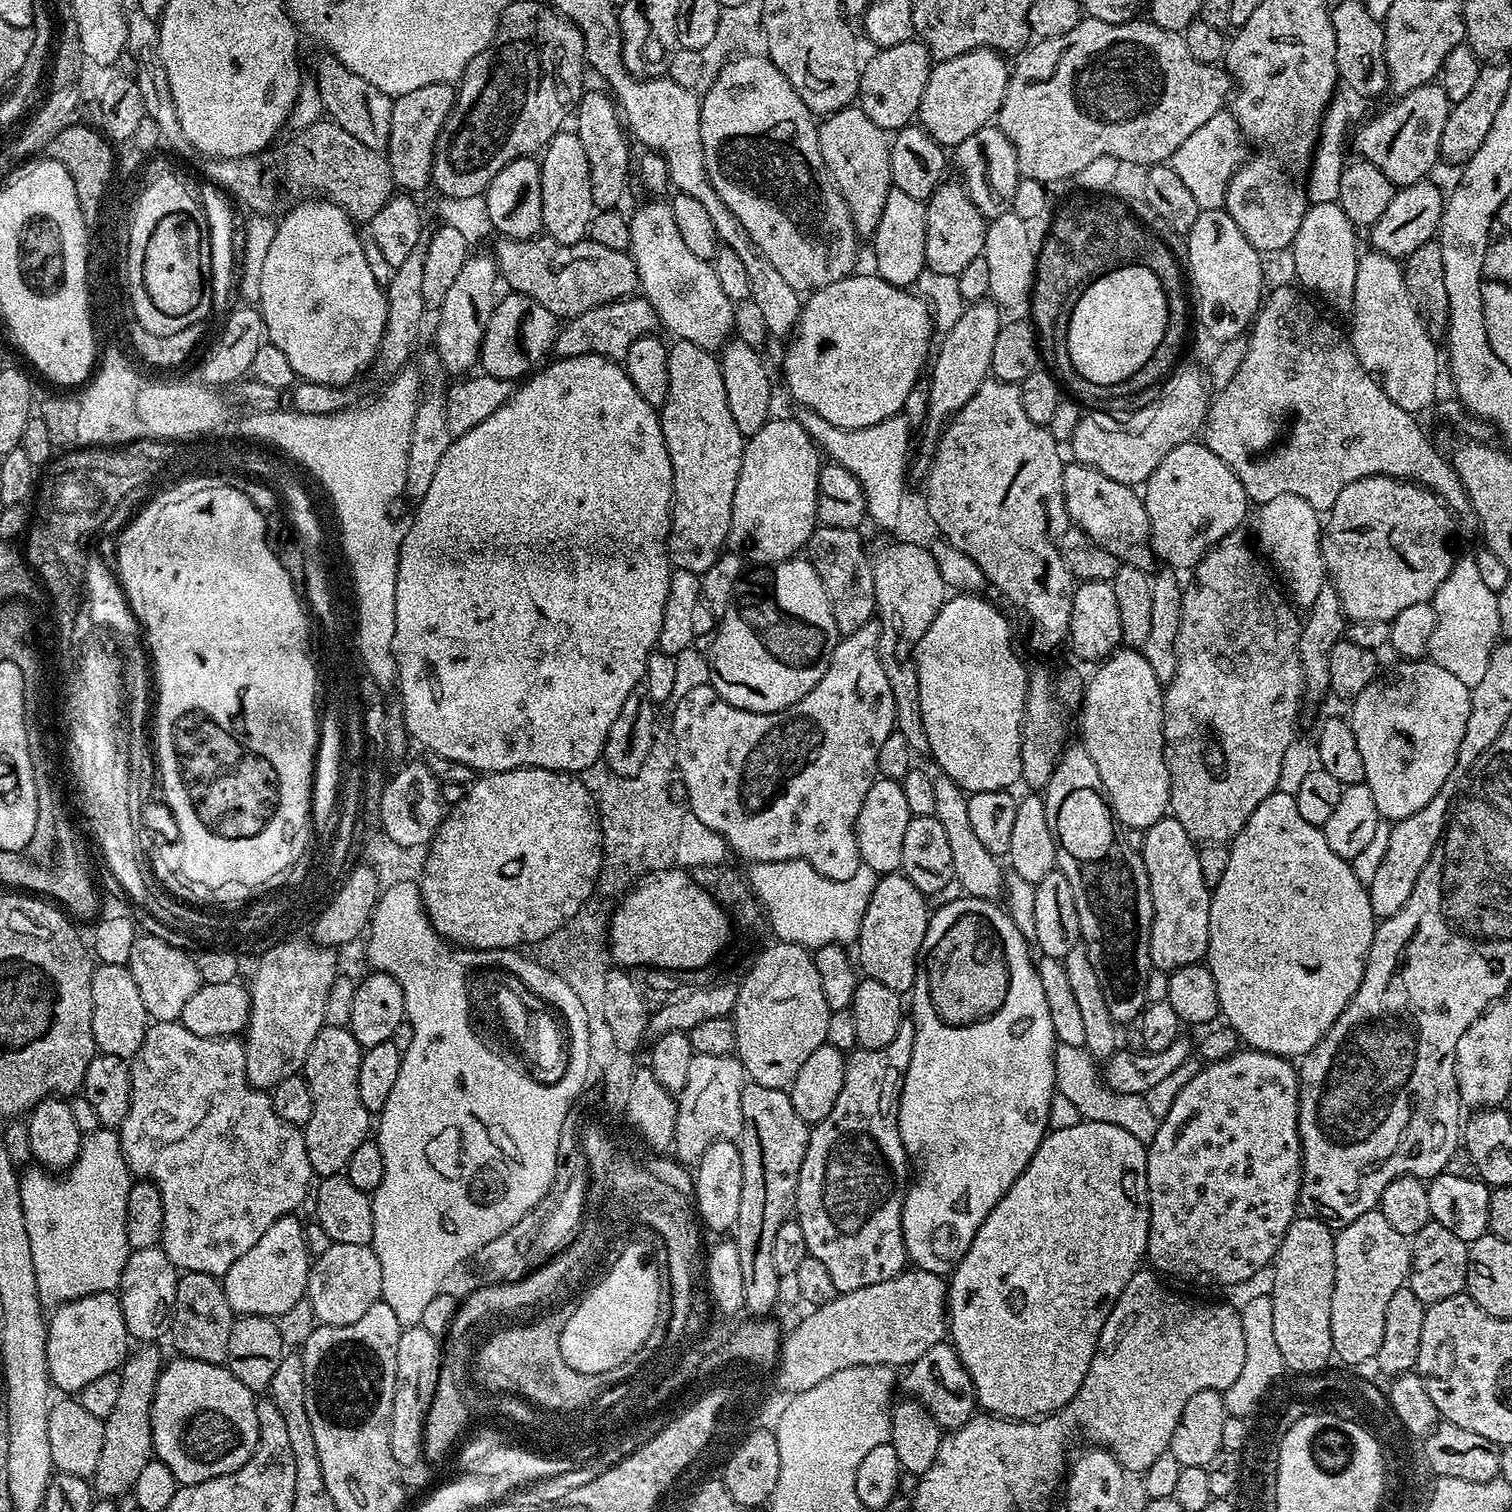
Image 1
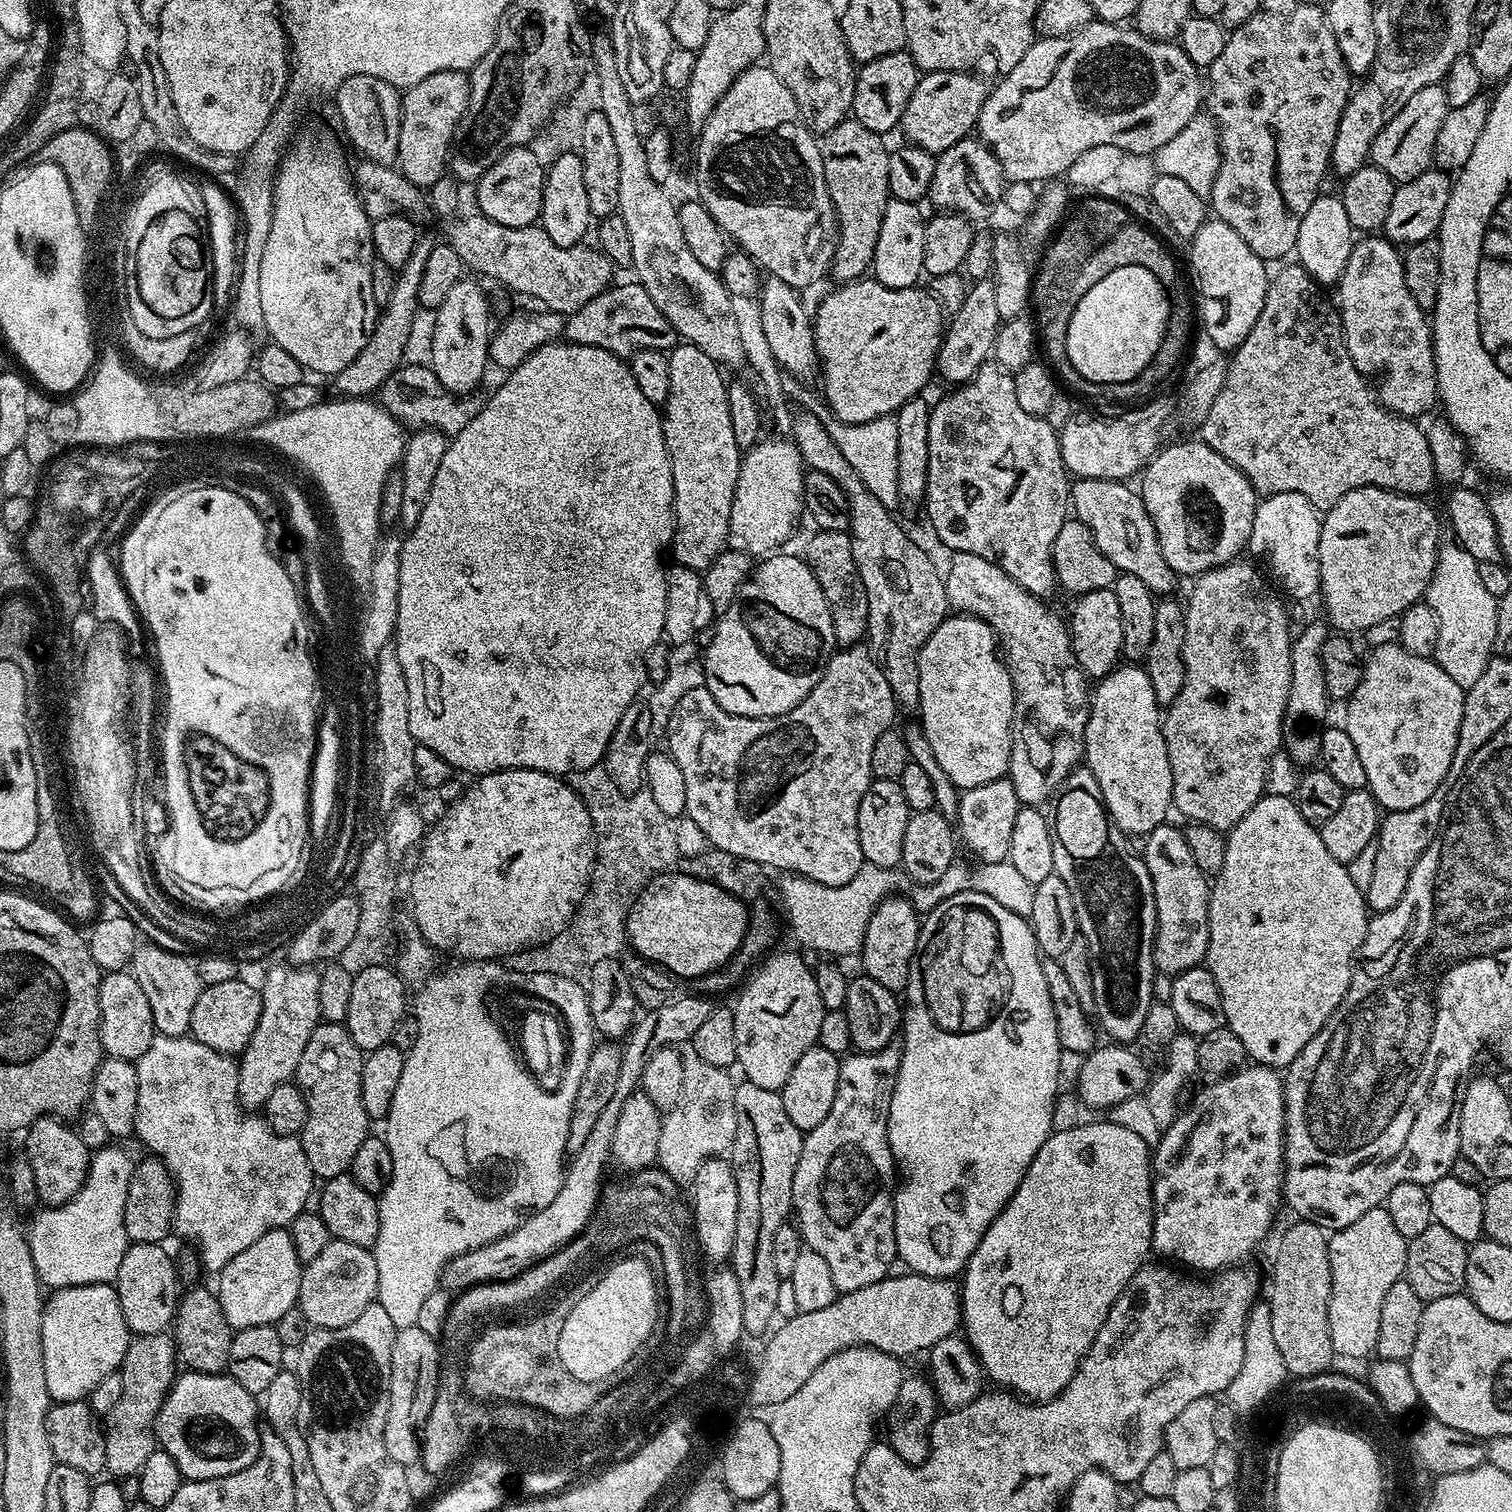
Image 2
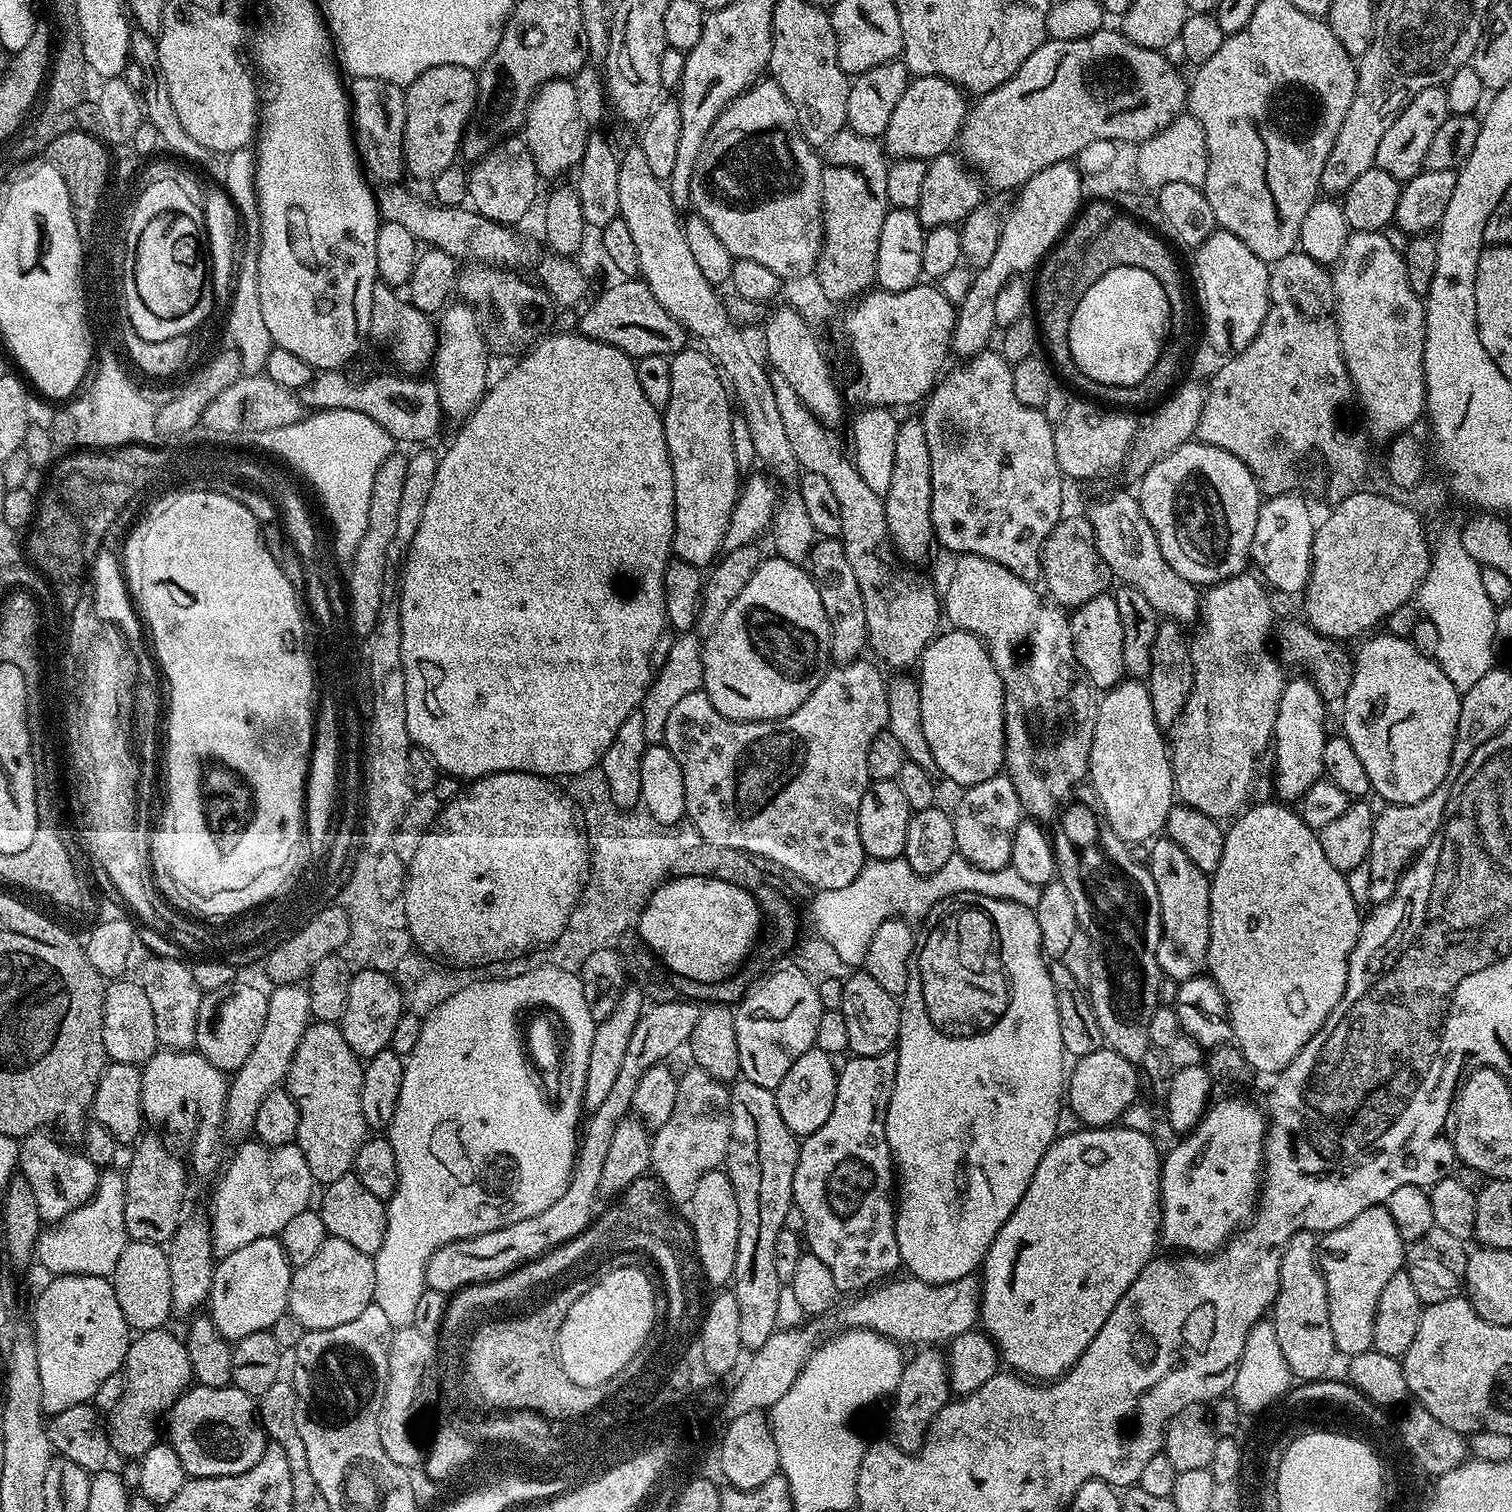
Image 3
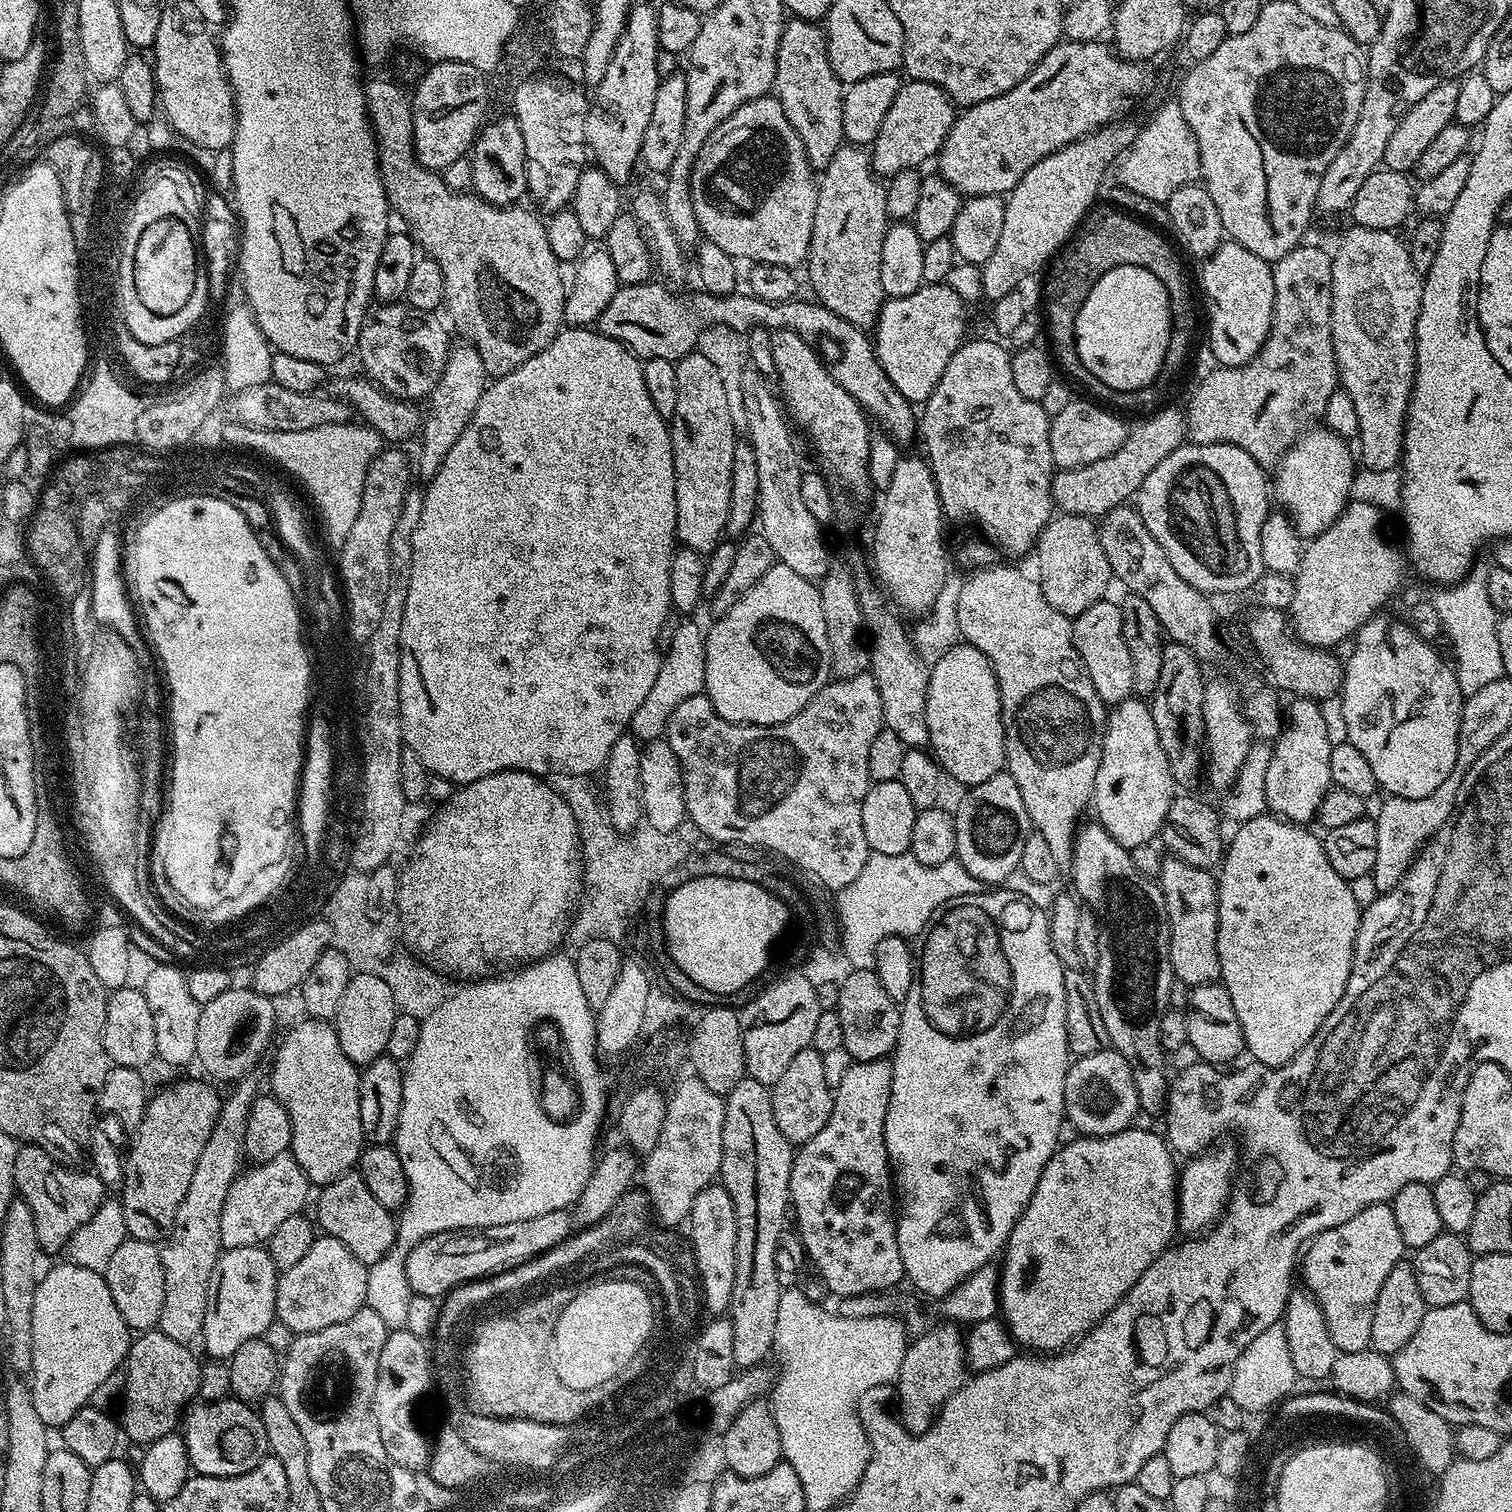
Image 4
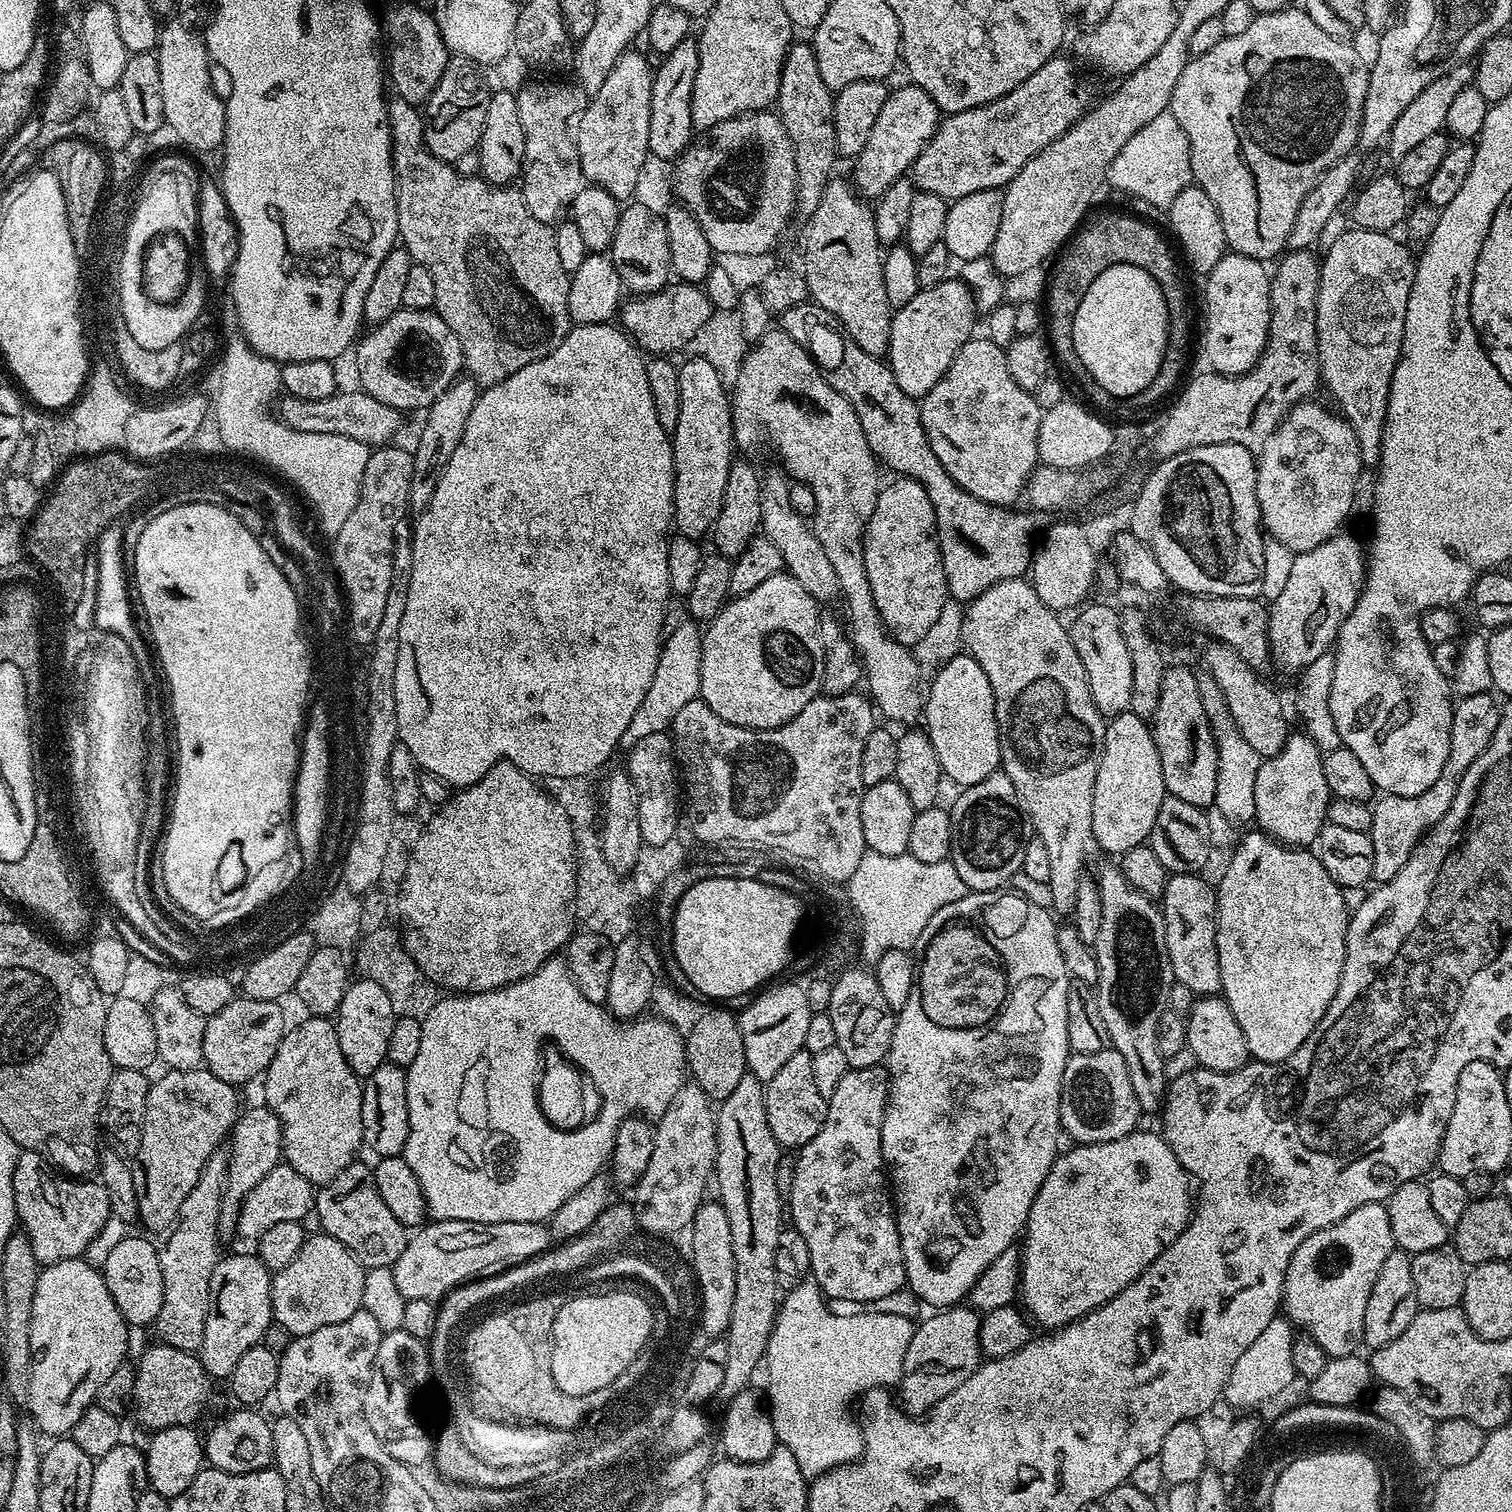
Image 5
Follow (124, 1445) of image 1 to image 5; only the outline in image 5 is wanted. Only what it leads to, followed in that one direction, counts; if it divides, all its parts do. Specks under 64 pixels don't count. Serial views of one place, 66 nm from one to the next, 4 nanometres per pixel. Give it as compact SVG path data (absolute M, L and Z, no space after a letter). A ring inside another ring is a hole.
M161 1342L154 1343L153 1348L148 1348L140 1356L140 1364L135 1365L136 1381L130 1401L131 1407L136 1407L135 1419L140 1421L143 1428L155 1430L158 1428L169 1428L186 1424L195 1425L196 1419L200 1416L200 1411L208 1404L208 1399L212 1396L213 1377L208 1375L208 1371L200 1364L199 1355L187 1352L186 1350L175 1349L174 1346Z

